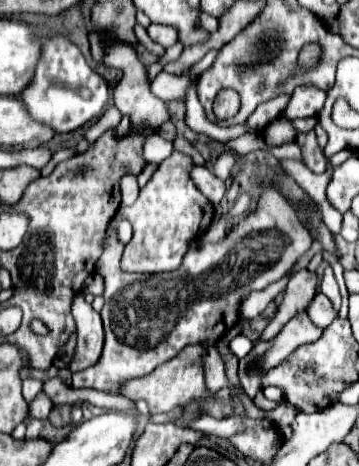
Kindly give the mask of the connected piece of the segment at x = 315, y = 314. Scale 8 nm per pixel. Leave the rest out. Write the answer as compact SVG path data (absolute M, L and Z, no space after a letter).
M317 294L317 296L313 298L313 302L311 302L311 306L307 308L307 312L309 312L309 318L311 318L319 328L331 326L331 322L339 316L339 314L335 312L331 300L329 300L327 296L323 296L323 294Z

